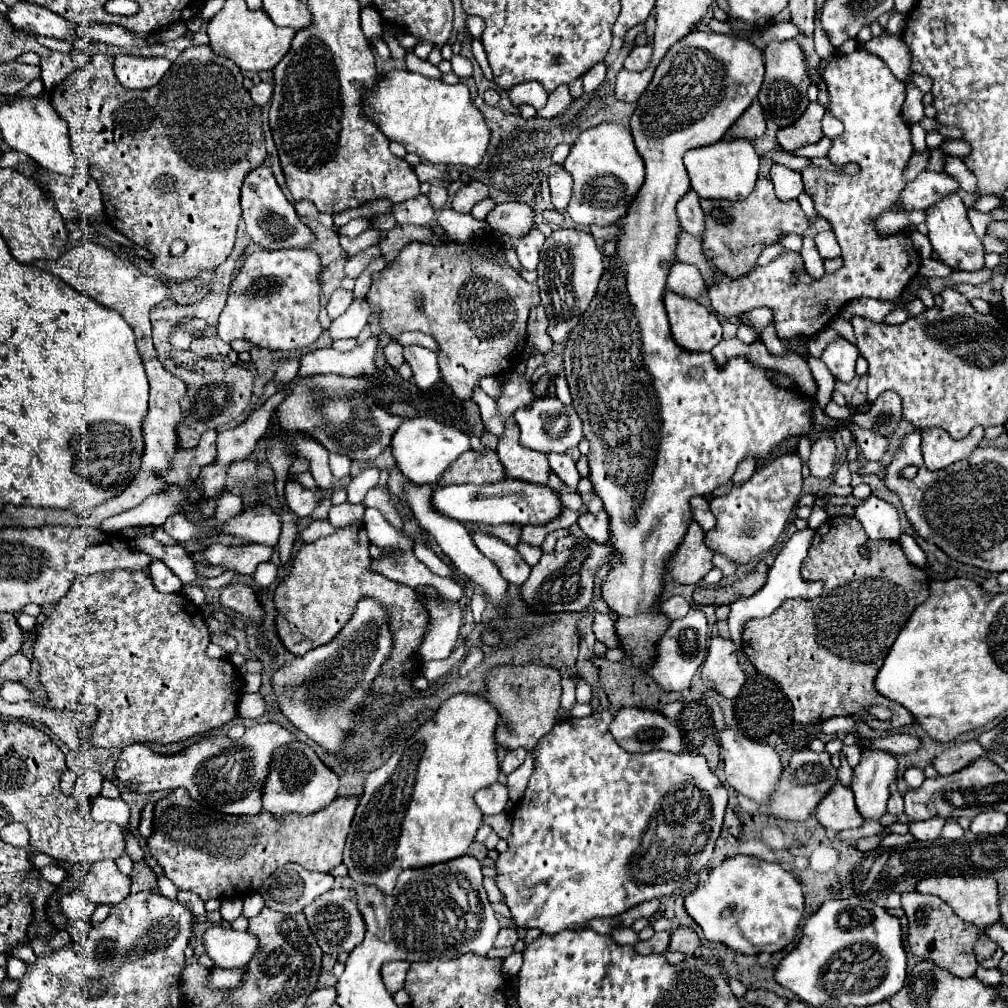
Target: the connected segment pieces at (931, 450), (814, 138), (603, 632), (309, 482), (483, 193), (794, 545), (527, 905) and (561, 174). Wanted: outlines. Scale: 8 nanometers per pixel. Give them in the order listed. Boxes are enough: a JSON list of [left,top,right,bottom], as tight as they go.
[[922,427,984,471],[776,101,824,153],[592,613,620,649],[286,471,316,489],[452,181,488,213],[728,527,822,649],[496,709,728,935],[548,163,572,210]]

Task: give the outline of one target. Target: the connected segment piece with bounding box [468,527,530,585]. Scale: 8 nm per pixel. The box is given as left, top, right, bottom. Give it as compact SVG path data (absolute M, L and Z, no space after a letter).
M470 527L470 537L472 541L476 543L476 547L486 553L488 559L492 559L502 577L508 581L508 583L514 583L514 585L522 585L526 579L528 579L528 573L530 573L530 565L520 557L520 553L510 547L508 543L504 543L502 539L494 537L492 533L486 533L482 529L474 529Z

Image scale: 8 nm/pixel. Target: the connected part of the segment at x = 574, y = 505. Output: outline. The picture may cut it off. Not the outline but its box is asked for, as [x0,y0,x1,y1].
[560,493,582,511]

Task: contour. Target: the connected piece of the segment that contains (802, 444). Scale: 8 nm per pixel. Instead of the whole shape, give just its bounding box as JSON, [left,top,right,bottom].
[797,436,811,478]

